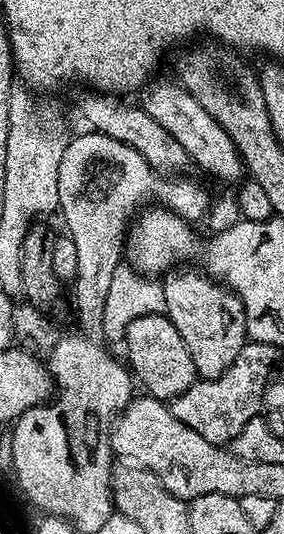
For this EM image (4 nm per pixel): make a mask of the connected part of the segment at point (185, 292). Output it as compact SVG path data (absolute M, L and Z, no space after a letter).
M171 272L162 279L163 291L165 292L165 304L167 305L166 321L169 323L170 329L175 330L181 340L185 340L185 348L189 352L189 356L193 356L193 364L195 365L195 373L199 378L216 378L221 376L221 372L225 372L225 368L229 368L229 364L233 364L233 360L237 360L237 352L241 352L241 348L249 341L247 336L247 317L243 311L243 305L238 296L227 289L222 282L215 281L214 278L206 273L198 272L199 274L175 274L179 272Z

